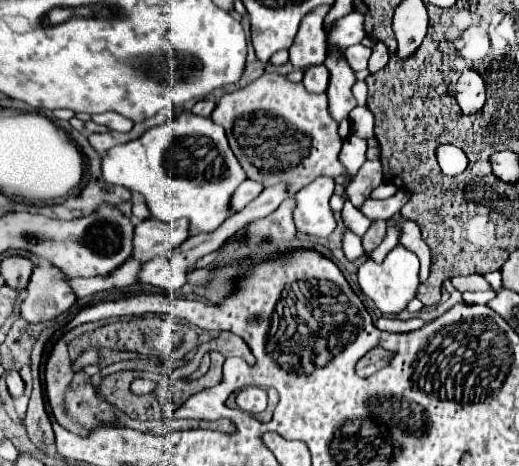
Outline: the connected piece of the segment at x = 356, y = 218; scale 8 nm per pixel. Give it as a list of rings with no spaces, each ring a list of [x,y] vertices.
[[[345,201],[345,207],[341,211],[341,217],[343,217],[343,223],[345,227],[349,227],[355,235],[363,237],[363,233],[369,229],[371,225],[371,219],[367,219],[357,207],[353,207],[349,201]]]

